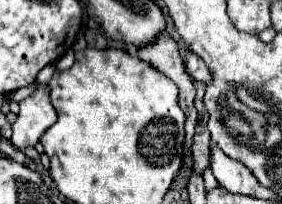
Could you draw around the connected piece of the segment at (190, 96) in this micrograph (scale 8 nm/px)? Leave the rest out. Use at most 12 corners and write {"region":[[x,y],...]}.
{"region":[[173,38],[139,50],[139,58],[171,78],[179,88],[185,124],[185,170],[191,170],[191,144],[199,114],[195,84],[185,72]]}

